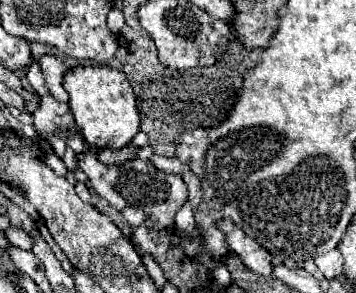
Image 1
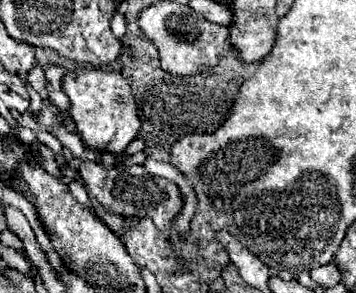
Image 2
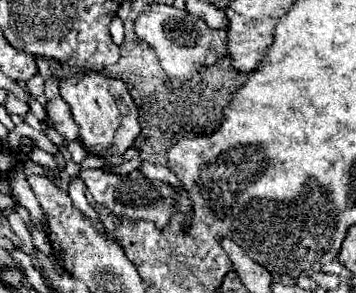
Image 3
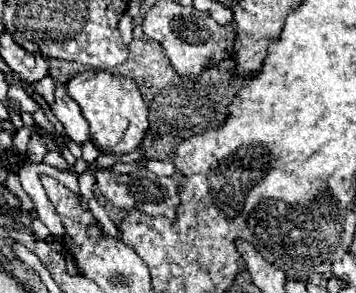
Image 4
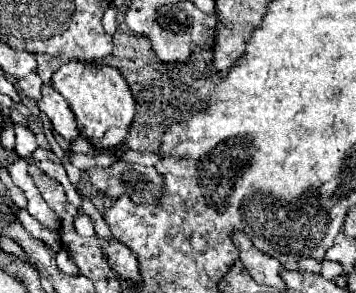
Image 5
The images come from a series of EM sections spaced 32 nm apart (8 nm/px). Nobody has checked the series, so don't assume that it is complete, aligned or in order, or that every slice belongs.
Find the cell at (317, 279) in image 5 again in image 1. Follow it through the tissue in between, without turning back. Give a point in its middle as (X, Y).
(297, 279)

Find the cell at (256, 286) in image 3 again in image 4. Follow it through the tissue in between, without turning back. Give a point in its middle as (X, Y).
(271, 279)

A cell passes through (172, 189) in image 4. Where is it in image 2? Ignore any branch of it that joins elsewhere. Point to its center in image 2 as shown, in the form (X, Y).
(124, 191)

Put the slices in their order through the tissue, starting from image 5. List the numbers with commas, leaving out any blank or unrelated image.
5, 4, 3, 2, 1

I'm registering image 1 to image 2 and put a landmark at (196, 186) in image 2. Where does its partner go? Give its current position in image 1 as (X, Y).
(198, 178)

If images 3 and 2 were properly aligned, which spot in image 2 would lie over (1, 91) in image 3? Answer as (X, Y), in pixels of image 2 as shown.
(1, 86)

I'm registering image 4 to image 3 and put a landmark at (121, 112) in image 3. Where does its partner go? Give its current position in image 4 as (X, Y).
(132, 110)

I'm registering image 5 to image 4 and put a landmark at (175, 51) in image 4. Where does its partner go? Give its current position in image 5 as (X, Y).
(161, 41)

